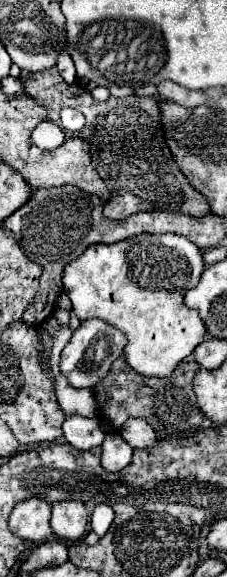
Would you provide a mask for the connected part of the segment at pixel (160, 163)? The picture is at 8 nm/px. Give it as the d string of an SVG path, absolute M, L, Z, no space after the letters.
M55 68L39 72L39 74L21 74L21 76L37 76L37 84L33 78L33 90L42 92L42 95L35 95L35 100L44 105L48 112L46 118L55 123L55 111L58 112L65 106L77 108L87 116L87 128L85 132L91 134L91 150L93 150L93 166L99 172L99 176L103 178L105 186L111 192L111 198L105 202L105 216L111 220L123 220L133 212L151 212L151 210L173 210L173 212L181 212L181 214L191 214L191 216L207 216L209 214L209 204L203 198L203 194L199 194L193 186L189 186L189 182L185 180L185 176L181 174L181 170L177 168L165 138L163 138L163 130L161 130L161 122L159 122L159 98L151 96L151 98L137 98L137 96L125 96L125 98L109 98L105 102L97 102L89 92L85 92L79 84L67 86L63 82L63 78L59 76L59 72Z

